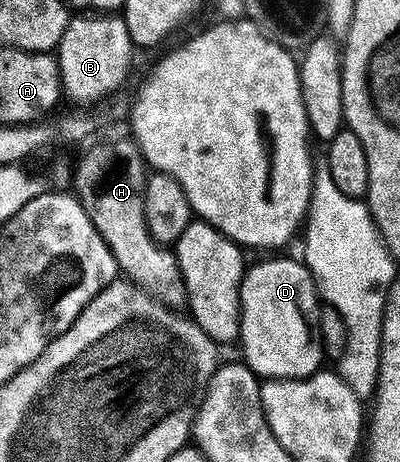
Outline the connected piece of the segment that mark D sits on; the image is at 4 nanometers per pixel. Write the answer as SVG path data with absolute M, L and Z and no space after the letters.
M262 261L246 271L240 346L245 364L262 379L302 381L319 372L327 360L320 331L324 305L309 265L298 261Z

